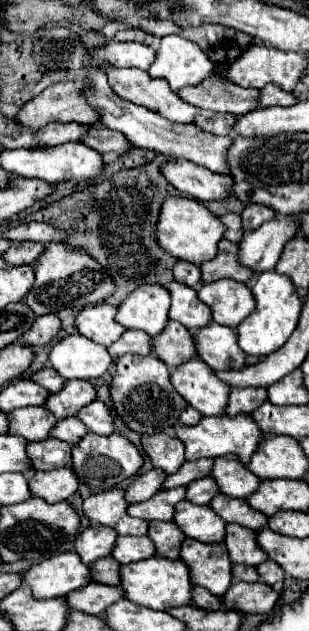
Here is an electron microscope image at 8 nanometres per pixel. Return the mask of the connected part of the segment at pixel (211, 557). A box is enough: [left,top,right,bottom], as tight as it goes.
[180,539,232,597]

